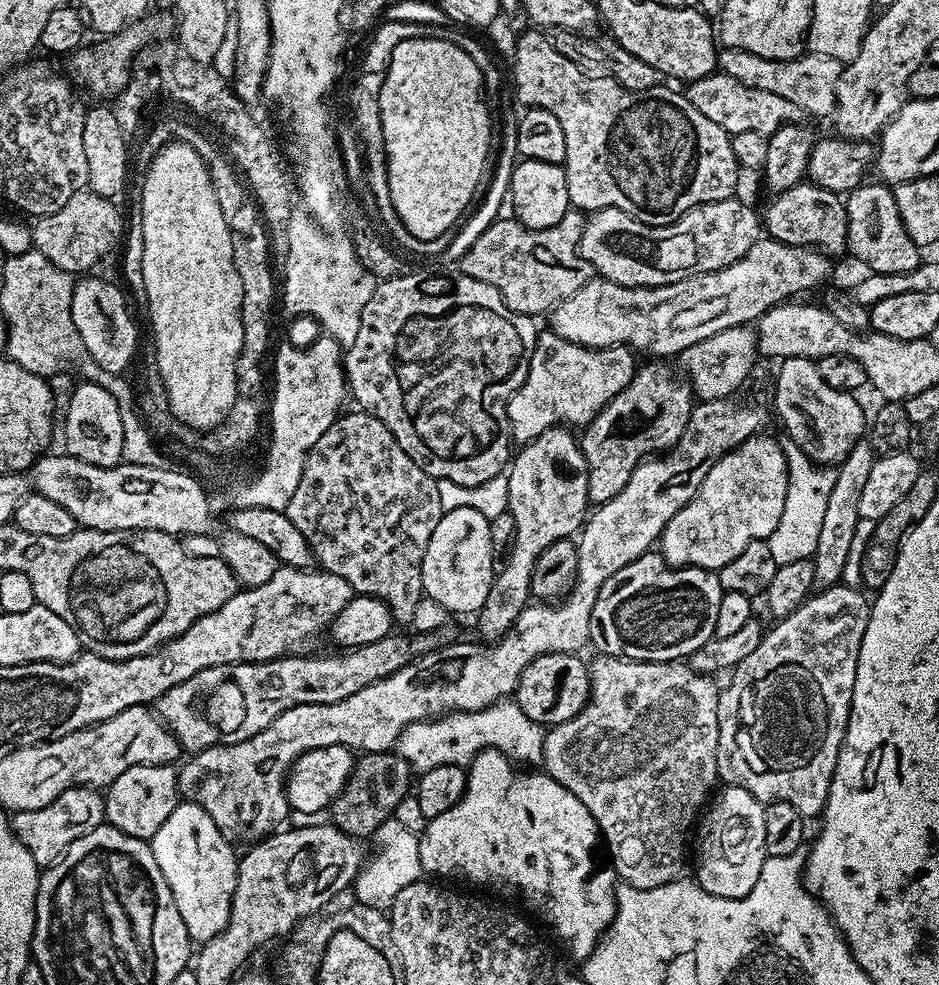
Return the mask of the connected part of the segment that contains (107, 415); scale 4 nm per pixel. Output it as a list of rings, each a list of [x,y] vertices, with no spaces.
[[[80,382],[80,385],[72,392],[72,397],[66,400],[67,411],[63,414],[63,419],[65,422],[64,435],[62,437],[62,444],[65,444],[67,455],[77,456],[82,462],[90,462],[94,466],[99,468],[115,468],[117,464],[124,460],[124,455],[122,454],[122,414],[118,414],[118,402],[116,401],[109,392],[105,392],[104,388],[100,384],[94,384],[91,382]]]

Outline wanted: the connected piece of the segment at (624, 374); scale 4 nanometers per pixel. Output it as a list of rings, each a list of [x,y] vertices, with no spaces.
[[[541,331],[536,337],[526,378],[508,404],[508,426],[512,429],[513,441],[520,446],[529,444],[532,440],[537,440],[543,432],[557,425],[587,426],[617,394],[626,390],[638,367],[635,358],[637,359],[633,349],[623,344],[615,344],[612,348],[584,348],[580,344],[562,338],[557,332]]]

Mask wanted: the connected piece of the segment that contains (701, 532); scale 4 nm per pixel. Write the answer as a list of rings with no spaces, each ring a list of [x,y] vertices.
[[[761,434],[751,436],[746,442],[742,442],[734,449],[733,452],[727,452],[721,457],[713,468],[706,474],[705,480],[697,488],[697,492],[684,508],[678,510],[676,514],[669,520],[669,524],[665,526],[664,532],[658,539],[658,548],[665,560],[673,566],[691,566],[694,568],[707,568],[709,570],[718,570],[722,566],[726,566],[726,562],[731,562],[734,558],[738,558],[738,554],[742,554],[745,546],[750,546],[750,542],[755,540],[767,540],[770,534],[776,532],[778,526],[778,518],[782,518],[782,510],[786,506],[786,490],[788,489],[788,462],[789,457],[784,456],[784,452],[780,449],[780,444],[774,437],[769,434]]]

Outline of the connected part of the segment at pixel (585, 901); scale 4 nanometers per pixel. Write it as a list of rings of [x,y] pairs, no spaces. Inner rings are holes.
[[[485,748],[477,754],[472,763],[467,765],[468,783],[464,785],[464,790],[460,794],[460,799],[456,801],[454,806],[450,806],[450,810],[446,810],[446,814],[438,814],[438,818],[434,818],[424,827],[424,831],[419,833],[420,838],[420,866],[425,873],[433,872],[436,876],[457,876],[460,880],[484,880],[484,884],[488,888],[505,888],[508,892],[520,896],[520,900],[537,916],[540,920],[545,920],[552,927],[552,932],[568,947],[568,952],[577,962],[587,960],[588,955],[596,949],[596,944],[600,941],[600,937],[608,931],[608,927],[612,924],[612,919],[616,916],[616,890],[618,887],[618,877],[607,863],[600,864],[600,860],[596,857],[596,847],[601,847],[602,837],[599,828],[596,827],[594,818],[590,814],[590,810],[586,810],[586,806],[582,806],[580,799],[574,794],[570,794],[570,790],[566,790],[566,786],[560,783],[540,770],[524,770],[520,777],[516,780],[517,765],[513,763],[509,757],[496,748]]]

